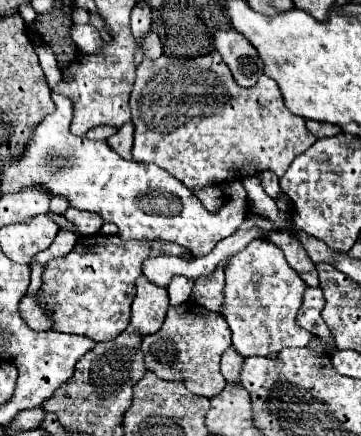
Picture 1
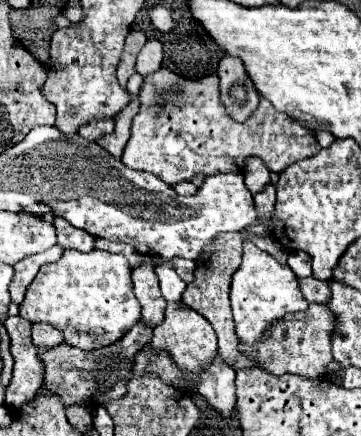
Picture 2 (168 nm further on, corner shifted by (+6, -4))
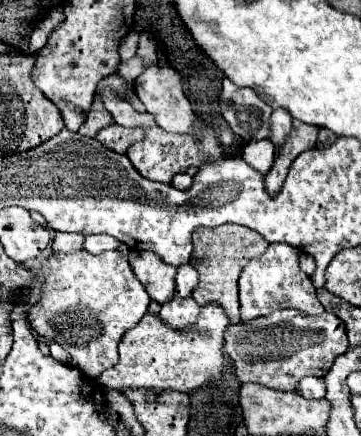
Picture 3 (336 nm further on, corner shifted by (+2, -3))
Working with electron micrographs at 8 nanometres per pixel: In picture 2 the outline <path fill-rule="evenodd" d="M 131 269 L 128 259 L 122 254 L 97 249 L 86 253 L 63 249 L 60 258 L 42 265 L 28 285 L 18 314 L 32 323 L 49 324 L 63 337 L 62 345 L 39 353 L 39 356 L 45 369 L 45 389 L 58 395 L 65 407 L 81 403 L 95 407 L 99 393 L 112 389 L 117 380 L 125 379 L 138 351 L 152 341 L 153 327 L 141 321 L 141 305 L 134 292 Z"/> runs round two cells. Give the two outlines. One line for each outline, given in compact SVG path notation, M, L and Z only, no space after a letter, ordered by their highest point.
M63 249L58 260L40 267L19 304L18 314L32 323L56 328L66 346L84 351L111 346L141 321L141 305L134 292L131 269L122 254Z
M140 321L111 346L84 351L62 343L47 352L39 353L45 369L43 385L47 391L58 395L65 407L83 403L93 408L97 404L99 393L112 389L117 384L117 380L125 379L128 372L131 372L134 357L139 350L149 345L152 337L153 327Z

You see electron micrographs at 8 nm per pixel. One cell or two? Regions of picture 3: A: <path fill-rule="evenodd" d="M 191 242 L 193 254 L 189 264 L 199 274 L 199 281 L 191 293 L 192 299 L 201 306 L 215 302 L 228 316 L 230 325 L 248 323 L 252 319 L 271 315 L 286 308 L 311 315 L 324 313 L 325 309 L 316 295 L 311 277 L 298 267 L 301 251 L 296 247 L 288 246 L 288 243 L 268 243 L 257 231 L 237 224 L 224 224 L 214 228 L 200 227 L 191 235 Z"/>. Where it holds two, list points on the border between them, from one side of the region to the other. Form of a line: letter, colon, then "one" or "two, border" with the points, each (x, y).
A: two, border (271, 244), (262, 254), (253, 257), (241, 269), (239, 274), (238, 307), (241, 321)

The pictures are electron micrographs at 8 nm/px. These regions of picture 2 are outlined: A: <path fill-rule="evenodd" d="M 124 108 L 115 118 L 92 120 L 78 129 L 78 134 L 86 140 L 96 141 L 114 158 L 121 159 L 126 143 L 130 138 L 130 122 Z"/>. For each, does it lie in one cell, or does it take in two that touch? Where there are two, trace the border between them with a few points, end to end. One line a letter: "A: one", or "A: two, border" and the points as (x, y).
A: two, border (113, 118), (113, 130), (110, 133), (99, 135), (94, 140)

